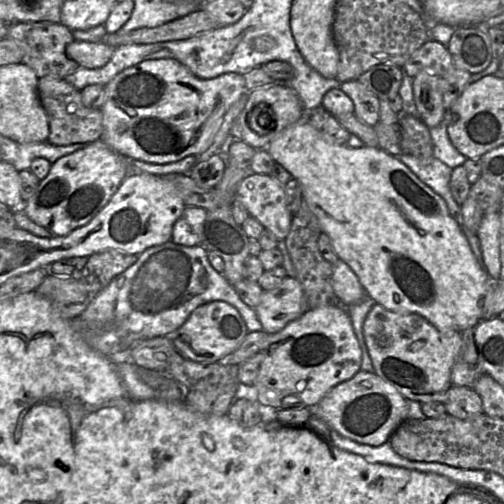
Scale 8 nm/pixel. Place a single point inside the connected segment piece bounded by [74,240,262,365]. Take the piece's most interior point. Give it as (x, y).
(153, 297)

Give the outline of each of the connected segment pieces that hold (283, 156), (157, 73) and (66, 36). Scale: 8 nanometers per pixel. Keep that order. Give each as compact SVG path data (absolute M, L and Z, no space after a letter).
M301 120L286 127L269 145L267 145L266 150L275 162L281 164L298 180L304 200L317 217L322 232L327 233L330 237L333 249L339 259L346 262L357 275L360 283L365 289L367 297L370 297L376 304L382 305L387 310L418 314L440 331L463 332L477 325L482 320L484 298L489 290L492 289L492 284L497 282L497 280L491 279L487 270L484 266L481 266L476 259L463 227L461 228L450 215L444 199L422 182L417 175L396 156L389 154L380 147L363 146L360 148L352 148L346 145L330 144L323 139L317 129Z
M174 59L143 61L117 74L105 87L103 134L100 138L117 153L144 162L166 164L204 152L230 107L246 92L243 75L225 73L212 79L200 79Z
M20 22L11 23L7 36L16 41L23 49L22 63L34 70L38 78L53 76L64 79L74 73L79 65L67 55L67 47L75 38L72 31L61 23Z

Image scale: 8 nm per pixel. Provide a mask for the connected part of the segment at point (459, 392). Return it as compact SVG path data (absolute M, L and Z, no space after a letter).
M453 385L443 404L448 415L459 419L484 413L482 399L471 387Z

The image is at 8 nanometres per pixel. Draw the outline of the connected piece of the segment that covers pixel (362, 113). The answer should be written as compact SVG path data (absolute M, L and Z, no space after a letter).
M358 80L342 83L341 89L352 99L354 115L370 126L376 125L379 121L380 100Z

